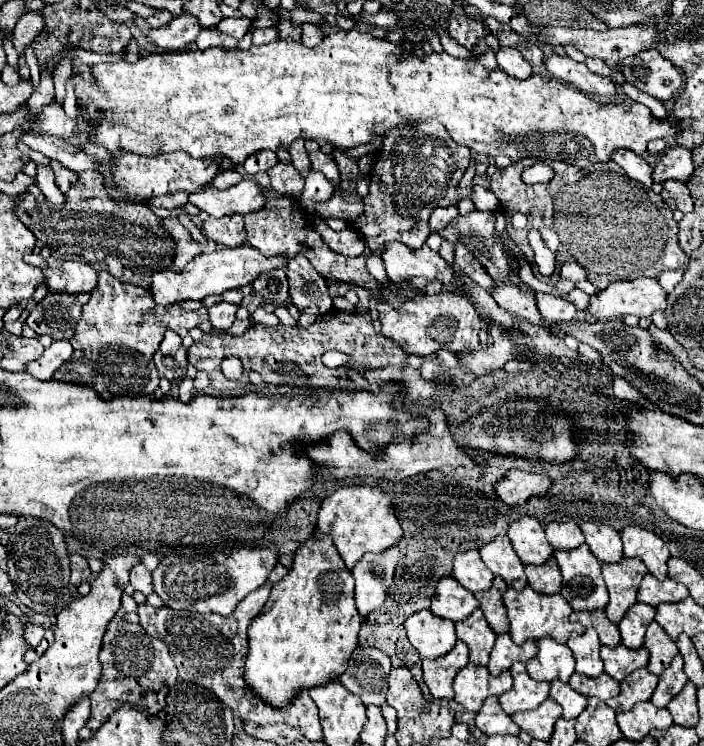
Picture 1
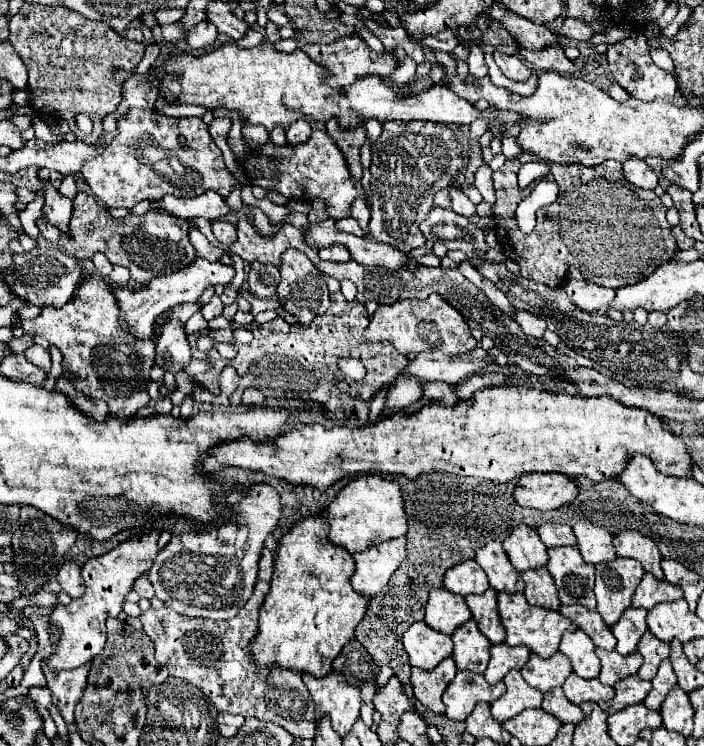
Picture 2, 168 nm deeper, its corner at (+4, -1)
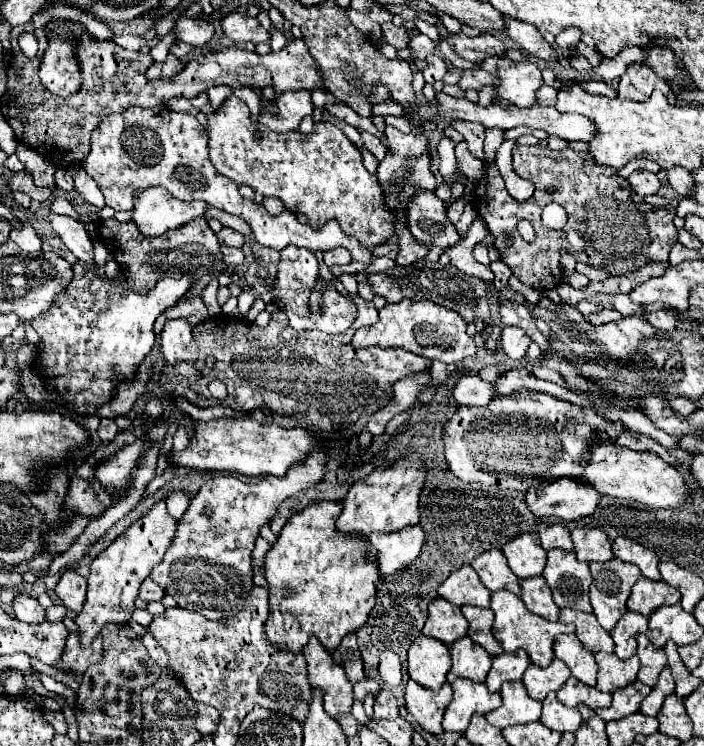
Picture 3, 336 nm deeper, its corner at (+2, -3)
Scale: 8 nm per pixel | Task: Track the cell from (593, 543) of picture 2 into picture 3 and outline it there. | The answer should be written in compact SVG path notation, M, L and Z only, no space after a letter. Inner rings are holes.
M574 528L572 542L574 554L582 562L608 562L612 558L610 540L598 528Z

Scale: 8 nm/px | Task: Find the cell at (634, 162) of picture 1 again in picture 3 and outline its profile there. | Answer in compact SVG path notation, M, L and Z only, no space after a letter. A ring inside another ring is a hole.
M634 172L630 178L628 178L632 190L638 194L638 196L650 196L650 194L656 194L660 190L660 180L656 178L656 174L652 172Z

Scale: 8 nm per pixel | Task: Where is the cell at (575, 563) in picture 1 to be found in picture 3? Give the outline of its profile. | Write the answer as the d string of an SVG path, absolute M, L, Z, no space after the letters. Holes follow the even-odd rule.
M548 550L548 560L544 568L544 580L552 590L558 608L574 608L582 612L592 612L588 588L592 582L590 568L586 562L576 560L574 552Z

